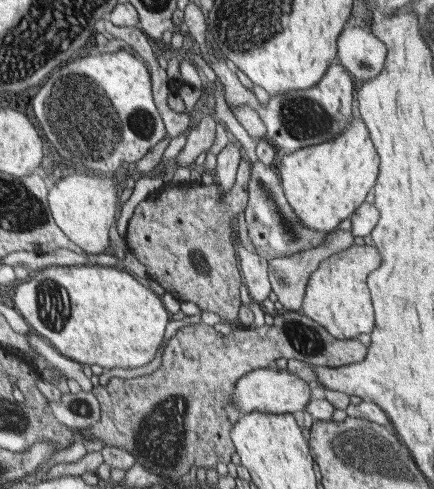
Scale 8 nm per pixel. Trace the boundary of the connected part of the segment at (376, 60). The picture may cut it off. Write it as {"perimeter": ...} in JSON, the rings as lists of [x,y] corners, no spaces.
{"perimeter":[[[355,27],[339,36],[339,61],[357,80],[374,78],[384,66],[386,45],[369,29]]]}

